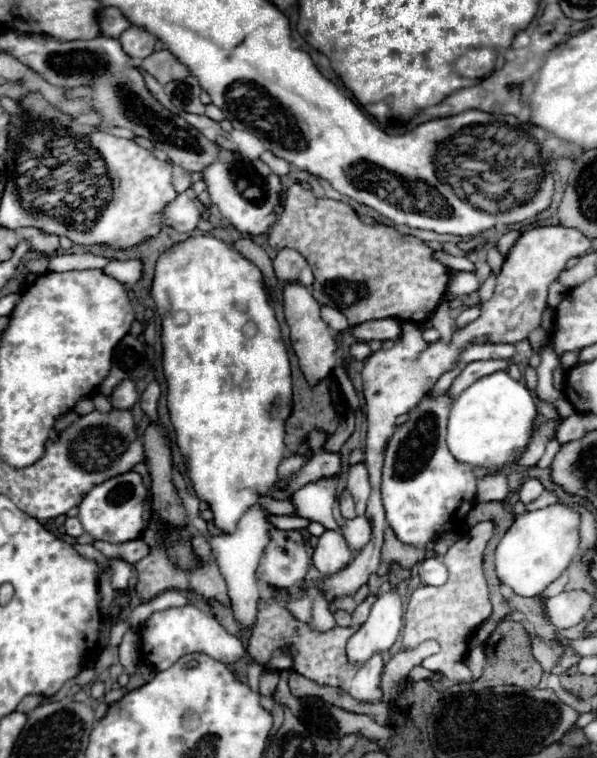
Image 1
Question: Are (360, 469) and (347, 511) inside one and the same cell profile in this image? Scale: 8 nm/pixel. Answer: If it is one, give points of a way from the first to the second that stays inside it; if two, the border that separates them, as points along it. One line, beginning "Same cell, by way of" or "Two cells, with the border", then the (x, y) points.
Two cells, with the border (343, 487), (348, 489), (348, 491), (352, 494), (355, 503), (355, 512), (357, 513), (357, 516)

